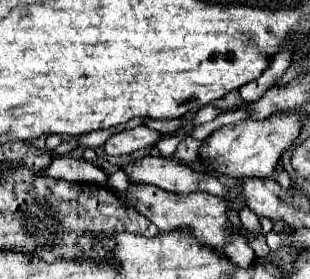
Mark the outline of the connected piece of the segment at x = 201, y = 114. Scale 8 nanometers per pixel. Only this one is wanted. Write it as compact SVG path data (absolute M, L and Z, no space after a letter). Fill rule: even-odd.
M202 106L202 108L196 110L196 114L192 116L192 124L194 124L194 126L200 126L200 124L206 124L206 122L212 122L212 120L218 118L222 112L226 112L226 110L218 108L218 106Z

